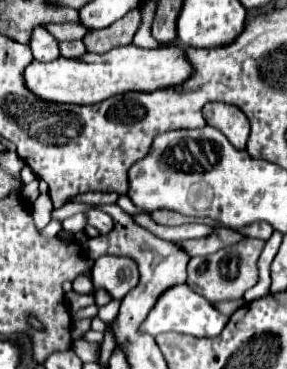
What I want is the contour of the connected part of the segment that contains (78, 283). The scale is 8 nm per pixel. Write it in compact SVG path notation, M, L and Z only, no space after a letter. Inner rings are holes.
M80 276L72 283L73 290L79 294L90 294L93 291L93 283L90 276Z

